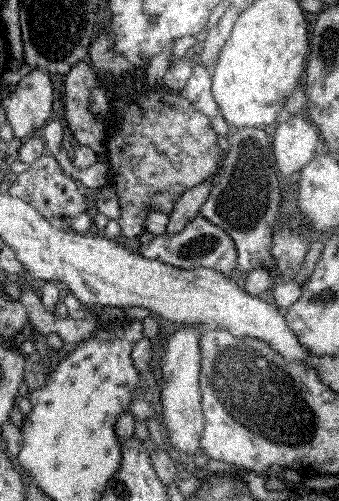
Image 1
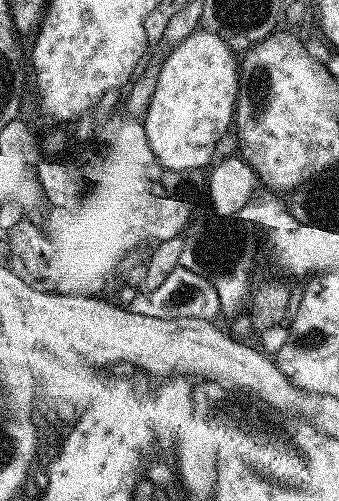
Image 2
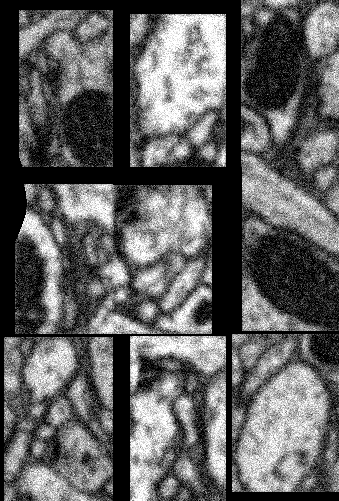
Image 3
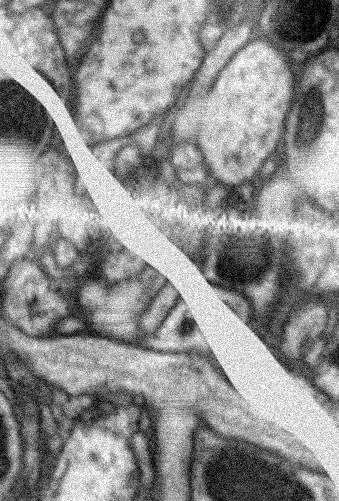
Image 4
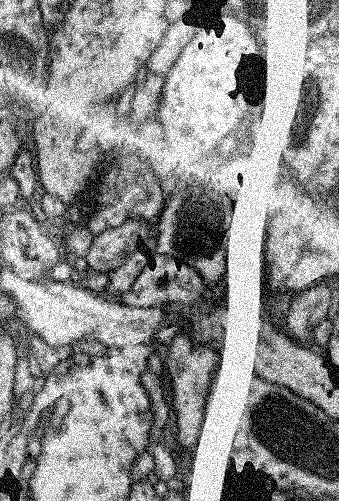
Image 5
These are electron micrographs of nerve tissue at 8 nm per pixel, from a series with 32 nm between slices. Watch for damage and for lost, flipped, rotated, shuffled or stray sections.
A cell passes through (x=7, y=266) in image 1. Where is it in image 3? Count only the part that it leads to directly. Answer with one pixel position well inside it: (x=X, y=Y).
(x=46, y=200)

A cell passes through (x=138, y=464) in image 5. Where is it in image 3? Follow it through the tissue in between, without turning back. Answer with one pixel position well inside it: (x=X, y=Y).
(x=169, y=487)

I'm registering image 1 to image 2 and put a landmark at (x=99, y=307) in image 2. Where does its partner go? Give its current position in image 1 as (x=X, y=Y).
(x=116, y=249)

